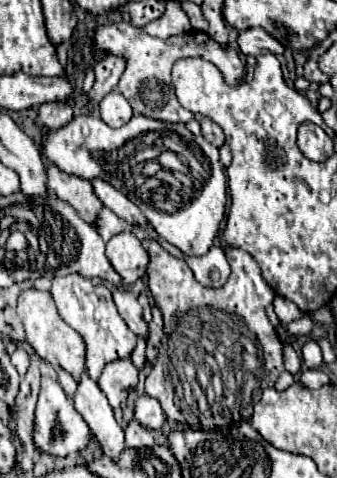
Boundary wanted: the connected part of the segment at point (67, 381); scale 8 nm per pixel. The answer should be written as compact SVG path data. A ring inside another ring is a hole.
M56 365L54 369L56 369L56 373L58 373L58 381L60 381L62 389L66 391L66 395L68 395L68 397L74 397L74 391L76 391L76 381L70 377L70 373L66 373L64 369L58 369L58 365Z

